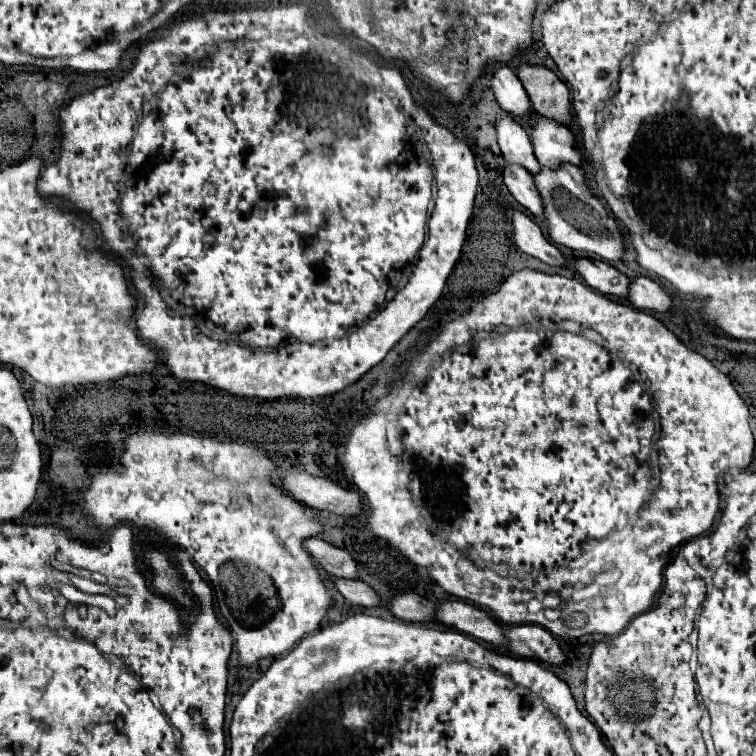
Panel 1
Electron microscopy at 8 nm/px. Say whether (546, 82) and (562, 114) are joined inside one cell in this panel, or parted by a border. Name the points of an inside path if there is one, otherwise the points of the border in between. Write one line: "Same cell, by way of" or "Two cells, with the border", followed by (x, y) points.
Same cell, by way of (547, 104)

